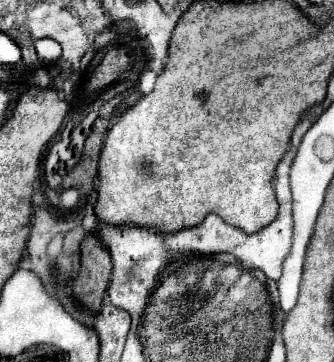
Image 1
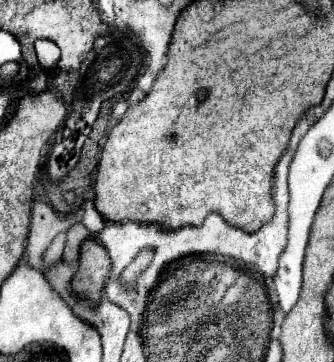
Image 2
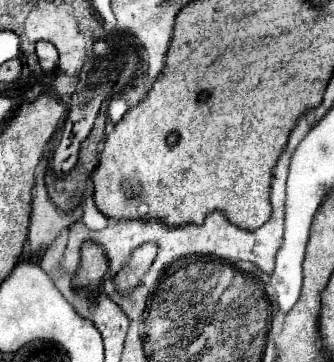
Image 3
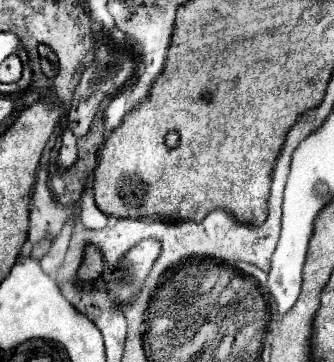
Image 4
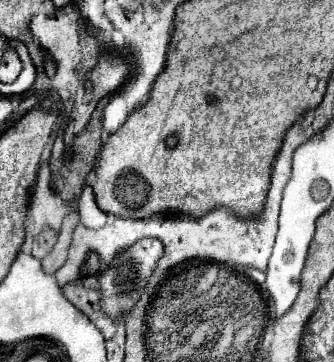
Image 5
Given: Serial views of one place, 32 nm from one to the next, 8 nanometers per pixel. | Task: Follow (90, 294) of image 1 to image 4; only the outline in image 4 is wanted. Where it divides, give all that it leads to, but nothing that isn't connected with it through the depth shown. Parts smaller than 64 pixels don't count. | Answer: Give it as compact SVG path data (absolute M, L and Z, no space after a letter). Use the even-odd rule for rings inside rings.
M88 246L86 248L86 254L84 254L84 262L78 270L78 280L80 282L86 282L86 280L96 280L102 276L102 256L96 248Z

